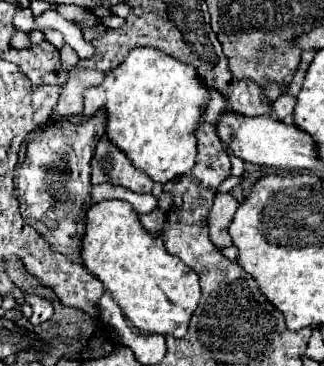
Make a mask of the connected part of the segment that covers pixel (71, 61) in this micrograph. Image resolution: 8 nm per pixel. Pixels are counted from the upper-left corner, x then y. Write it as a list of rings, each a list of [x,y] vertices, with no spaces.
[[[64,43],[60,50],[60,57],[61,67],[63,70],[70,70],[79,60],[75,51],[67,43]]]

